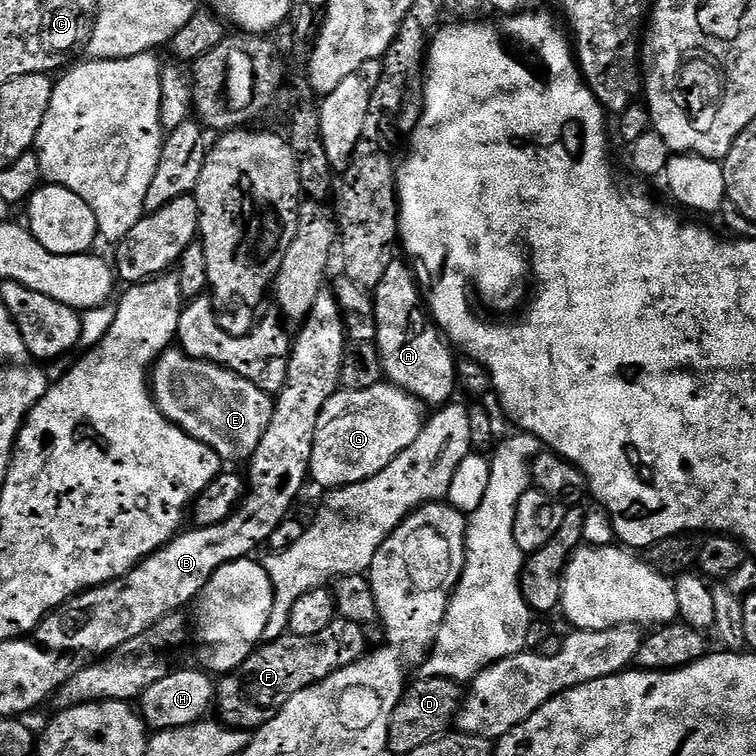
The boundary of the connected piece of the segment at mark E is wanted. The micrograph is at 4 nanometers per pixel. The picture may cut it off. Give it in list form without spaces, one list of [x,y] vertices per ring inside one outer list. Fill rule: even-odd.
[[[179,346],[169,347],[152,365],[150,387],[164,416],[213,448],[224,462],[251,461],[266,426],[270,426],[274,400],[269,393],[220,364],[190,358]]]

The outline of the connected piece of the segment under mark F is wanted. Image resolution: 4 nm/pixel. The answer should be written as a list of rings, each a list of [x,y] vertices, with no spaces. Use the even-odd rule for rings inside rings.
[[[337,618],[322,630],[322,634],[310,634],[309,636],[294,636],[285,634],[276,640],[261,643],[255,652],[251,652],[233,672],[221,675],[216,684],[215,707],[220,708],[219,719],[229,728],[237,730],[255,730],[264,724],[268,724],[280,713],[282,706],[294,698],[302,690],[322,682],[330,674],[334,674],[339,668],[350,666],[356,660],[360,660],[369,651],[368,640],[364,637],[365,625],[358,622],[350,622],[343,618]]]

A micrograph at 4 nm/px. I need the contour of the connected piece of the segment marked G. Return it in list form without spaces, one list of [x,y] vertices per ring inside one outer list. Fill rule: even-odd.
[[[381,382],[360,391],[337,390],[318,418],[310,458],[311,479],[317,480],[324,490],[362,482],[386,470],[406,446],[414,446],[414,438],[424,431],[425,423],[425,405],[391,382]]]

